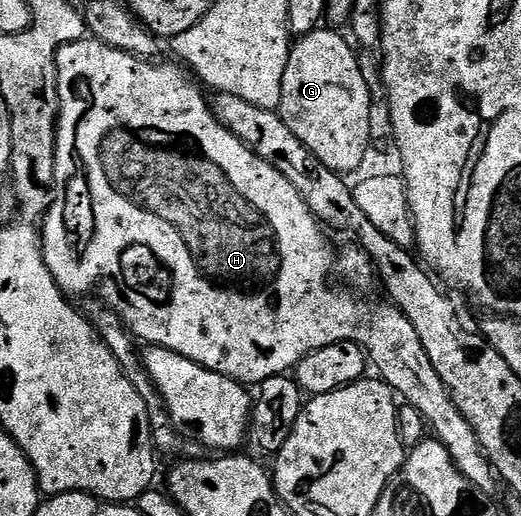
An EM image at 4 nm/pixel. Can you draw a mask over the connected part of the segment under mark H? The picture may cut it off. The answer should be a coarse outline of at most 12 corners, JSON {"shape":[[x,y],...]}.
{"shape":[[58,49],[70,298],[259,386],[350,340],[496,473],[412,322],[177,63]]}

